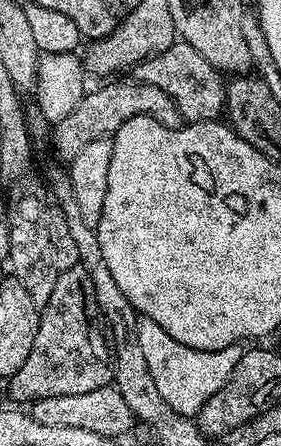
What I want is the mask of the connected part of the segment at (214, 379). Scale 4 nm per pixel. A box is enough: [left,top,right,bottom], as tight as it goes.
[136,316,243,418]

